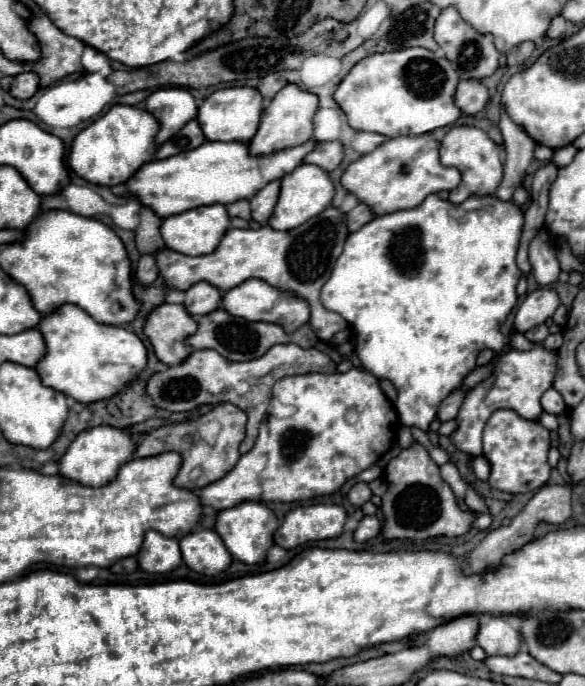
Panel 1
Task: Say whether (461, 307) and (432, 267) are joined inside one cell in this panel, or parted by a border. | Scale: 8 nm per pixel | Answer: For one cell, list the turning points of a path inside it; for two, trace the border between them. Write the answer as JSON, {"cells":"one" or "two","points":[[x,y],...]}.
{"cells":"one","points":[[454,313],[443,263]]}

